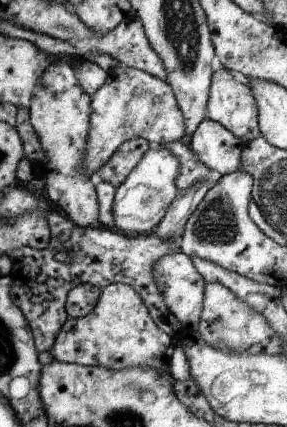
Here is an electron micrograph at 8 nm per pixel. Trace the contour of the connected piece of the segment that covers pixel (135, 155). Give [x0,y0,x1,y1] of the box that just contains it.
[97,138,152,188]

